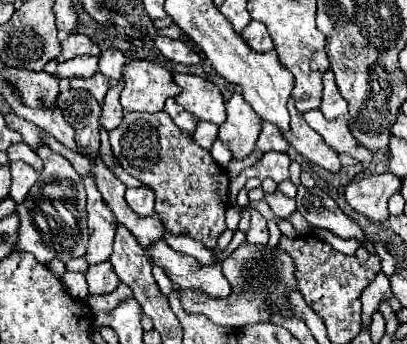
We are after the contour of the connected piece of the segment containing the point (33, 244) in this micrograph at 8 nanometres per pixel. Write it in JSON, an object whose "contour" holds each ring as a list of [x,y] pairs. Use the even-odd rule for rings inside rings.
{"contour":[[[42,143],[36,153],[44,161],[44,171],[40,173],[36,185],[28,193],[16,211],[20,215],[18,247],[32,253],[42,265],[52,259],[70,261],[74,257],[84,257],[88,247],[88,225],[86,225],[86,195],[82,193],[80,175],[62,155],[54,153],[46,143]]]}

